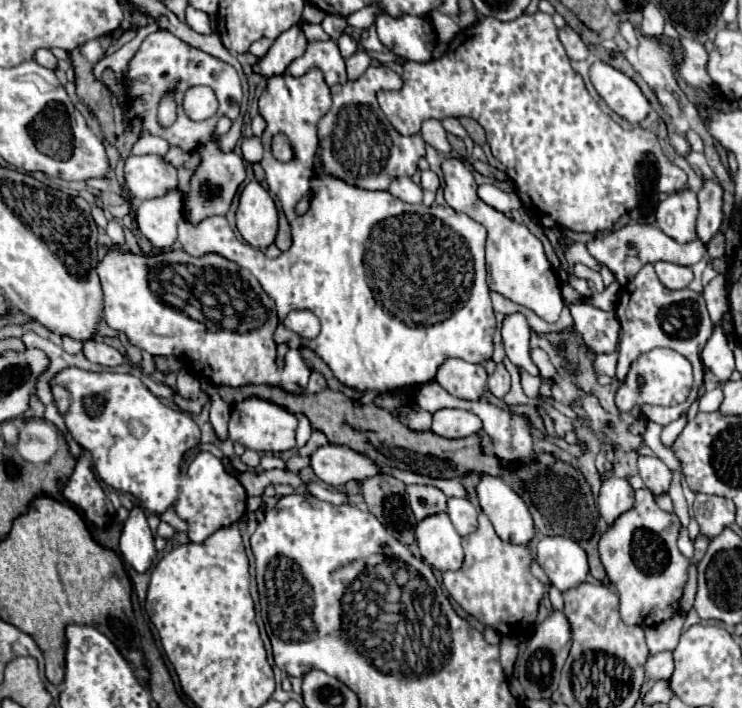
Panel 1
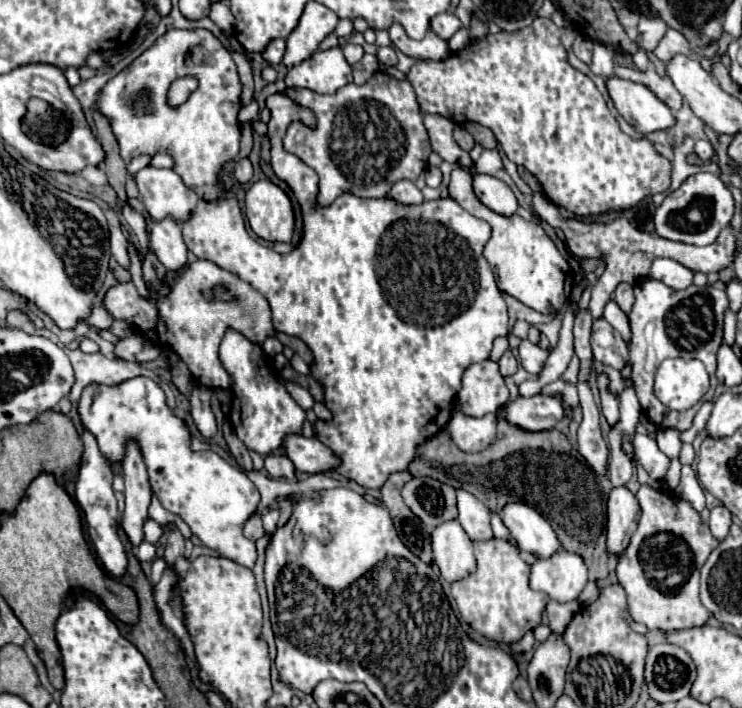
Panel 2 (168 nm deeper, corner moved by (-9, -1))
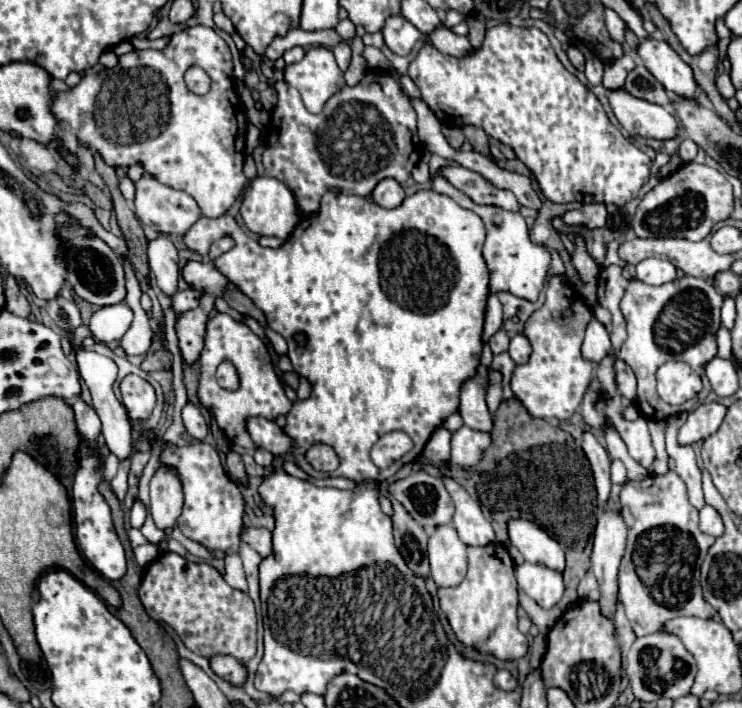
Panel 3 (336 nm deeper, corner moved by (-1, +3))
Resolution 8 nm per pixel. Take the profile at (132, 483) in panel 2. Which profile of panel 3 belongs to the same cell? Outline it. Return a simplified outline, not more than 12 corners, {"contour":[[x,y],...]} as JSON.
{"contour":[[73,342],[79,376],[93,396],[103,436],[119,460],[131,456],[131,422],[113,394],[111,358]]}

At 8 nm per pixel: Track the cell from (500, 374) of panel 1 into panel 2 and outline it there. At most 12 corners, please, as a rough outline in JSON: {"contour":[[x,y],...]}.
{"contour":[[507,350],[499,360],[501,376],[513,376],[517,372],[517,360]]}

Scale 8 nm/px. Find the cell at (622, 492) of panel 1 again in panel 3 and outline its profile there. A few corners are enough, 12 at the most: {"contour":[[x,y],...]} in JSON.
{"contour":[[603,512],[593,534],[591,570],[601,614],[617,610],[617,572],[627,528],[619,512]]}

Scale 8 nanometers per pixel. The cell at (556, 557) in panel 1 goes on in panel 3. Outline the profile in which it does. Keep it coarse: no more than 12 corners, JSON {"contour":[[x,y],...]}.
{"contour":[[539,564],[515,570],[519,588],[541,608],[555,606],[563,592],[561,572]]}

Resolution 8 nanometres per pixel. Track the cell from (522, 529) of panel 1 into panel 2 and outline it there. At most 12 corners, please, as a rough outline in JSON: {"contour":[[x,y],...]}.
{"contour":[[507,502],[501,520],[521,550],[557,552],[551,524],[529,504]]}

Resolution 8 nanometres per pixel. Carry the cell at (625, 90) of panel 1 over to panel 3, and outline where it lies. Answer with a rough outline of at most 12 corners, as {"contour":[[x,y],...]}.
{"contour":[[609,92],[631,136],[671,140],[677,118],[663,106]]}

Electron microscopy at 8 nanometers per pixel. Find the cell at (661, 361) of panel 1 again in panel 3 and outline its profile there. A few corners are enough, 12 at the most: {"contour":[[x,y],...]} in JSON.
{"contour":[[685,362],[663,364],[659,396],[683,404],[701,392],[701,378]]}

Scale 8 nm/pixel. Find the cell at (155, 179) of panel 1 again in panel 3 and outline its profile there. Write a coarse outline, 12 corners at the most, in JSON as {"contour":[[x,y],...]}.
{"contour":[[153,176],[137,184],[135,214],[159,234],[183,236],[201,216],[183,190]]}

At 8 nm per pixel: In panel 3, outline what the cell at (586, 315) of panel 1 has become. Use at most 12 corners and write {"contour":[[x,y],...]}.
{"contour":[[621,358],[615,360],[621,394],[633,402],[637,380]]}

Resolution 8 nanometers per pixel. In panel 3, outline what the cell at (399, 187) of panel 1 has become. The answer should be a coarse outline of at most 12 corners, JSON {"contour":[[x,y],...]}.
{"contour":[[385,178],[371,198],[383,208],[397,208],[405,192],[397,180]]}

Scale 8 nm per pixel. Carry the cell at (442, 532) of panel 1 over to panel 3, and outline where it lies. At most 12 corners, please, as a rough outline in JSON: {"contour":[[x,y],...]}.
{"contour":[[453,526],[429,538],[431,576],[439,588],[461,584],[467,546]]}

